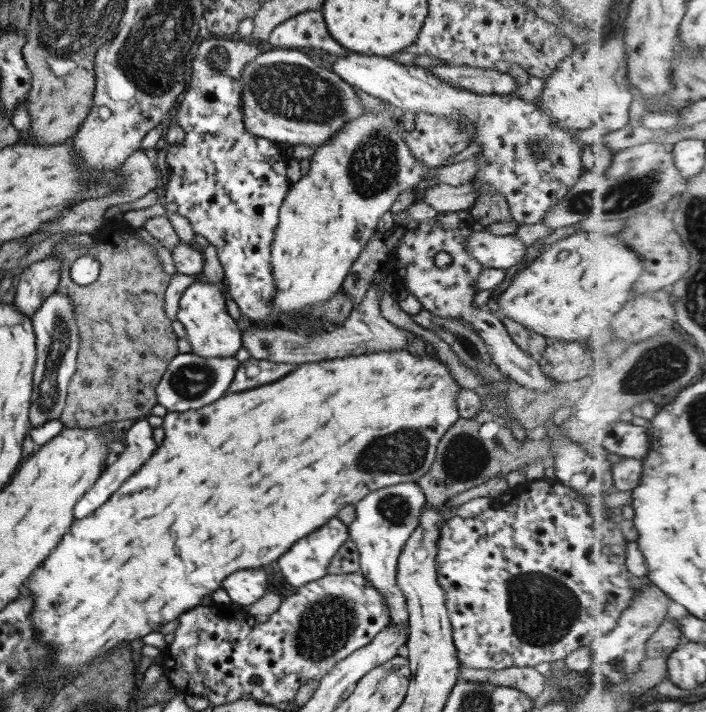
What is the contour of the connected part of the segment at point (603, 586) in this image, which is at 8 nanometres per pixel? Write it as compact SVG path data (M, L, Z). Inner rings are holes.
M555 478L530 479L513 487L507 487L490 503L488 509L477 516L461 518L454 515L441 524L435 553L436 581L444 594L458 668L466 666L477 670L501 670L511 667L532 667L539 662L561 661L576 648L587 647L595 637L603 638L617 628L624 610L631 606L636 590L630 581L633 575L627 565L628 538L625 538L624 531L620 530L616 521L610 517L615 505L615 500L611 498L590 499L585 495L580 495L572 488L559 483Z

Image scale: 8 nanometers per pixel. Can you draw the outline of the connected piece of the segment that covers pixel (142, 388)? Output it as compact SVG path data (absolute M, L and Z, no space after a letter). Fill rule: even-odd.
M105 221L100 234L92 234L93 247L56 243L52 255L59 260L59 285L55 292L67 296L73 304L77 323L79 347L76 367L66 386L65 406L59 420L65 427L97 427L117 420L139 420L149 415L156 404L155 385L167 368L168 362L178 353L178 338L171 330L171 321L164 314L164 292L170 276L165 274L153 249L133 235L134 229L121 229ZM79 256L92 256L99 261L99 274L95 282L77 286L69 278L69 267Z

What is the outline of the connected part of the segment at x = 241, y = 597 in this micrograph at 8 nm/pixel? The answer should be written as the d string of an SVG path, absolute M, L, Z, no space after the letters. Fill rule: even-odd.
M259 567L236 570L225 578L225 582L221 582L220 588L225 590L231 603L247 606L271 590L266 579L267 573L267 568Z

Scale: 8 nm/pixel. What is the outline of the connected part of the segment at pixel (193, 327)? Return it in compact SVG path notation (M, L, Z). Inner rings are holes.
M197 279L185 288L178 302L176 320L185 330L185 340L190 344L191 353L203 358L233 357L242 346L241 333L234 319L229 317L223 294L217 286Z

